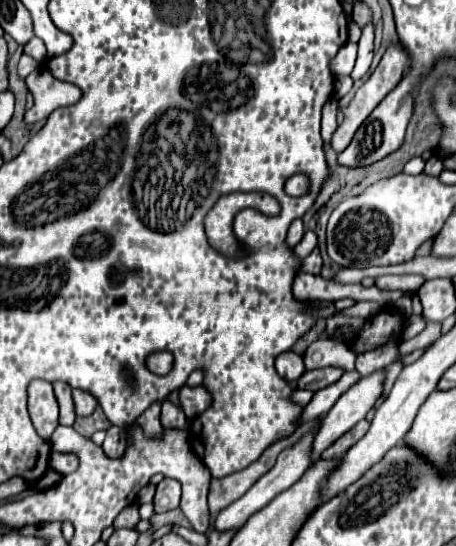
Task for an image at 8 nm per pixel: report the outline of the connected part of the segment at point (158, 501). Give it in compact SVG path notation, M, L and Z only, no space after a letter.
M163 479L157 485L157 493L153 499L155 505L155 513L165 513L171 509L177 509L181 501L181 485L175 479Z

